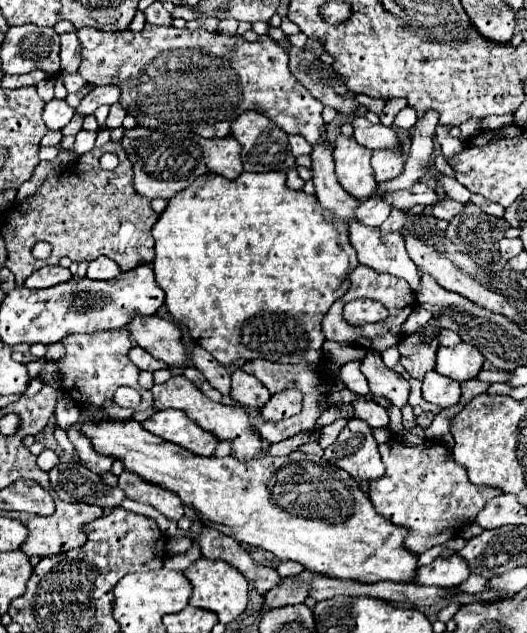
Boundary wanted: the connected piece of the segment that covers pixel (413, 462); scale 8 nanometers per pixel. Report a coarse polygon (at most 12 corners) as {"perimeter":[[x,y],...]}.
{"perimeter":[[379,445],[369,499],[409,529],[413,555],[471,525],[499,489],[477,487],[451,449]]}

